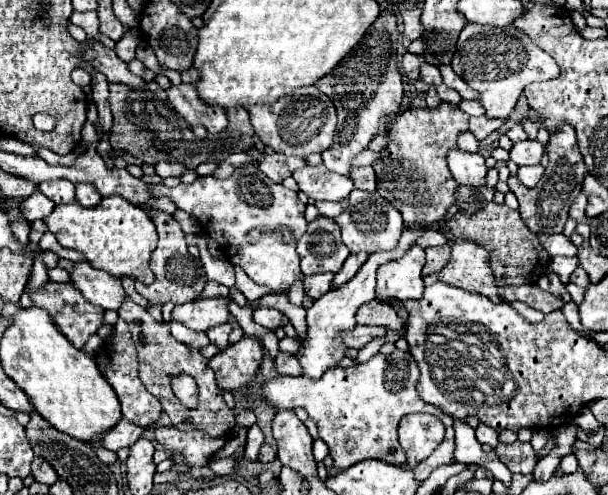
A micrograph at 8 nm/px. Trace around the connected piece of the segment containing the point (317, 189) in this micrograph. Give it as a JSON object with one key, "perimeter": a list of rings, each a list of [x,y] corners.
{"perimeter":[[[305,165],[293,173],[293,179],[299,191],[315,201],[343,201],[353,191],[353,181],[349,177],[333,173],[325,165]]]}

